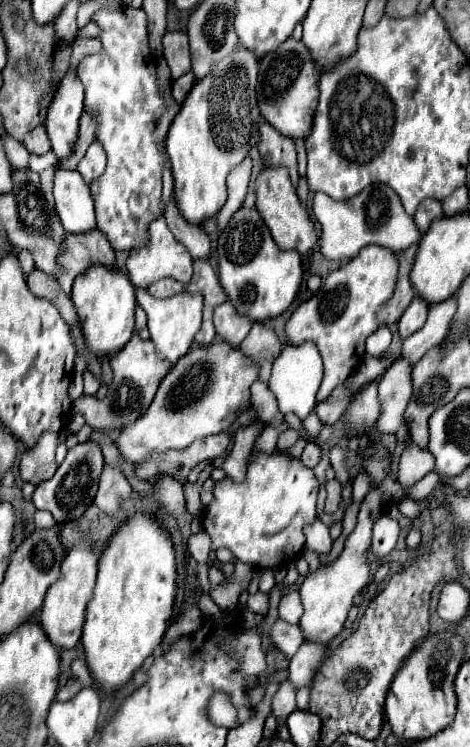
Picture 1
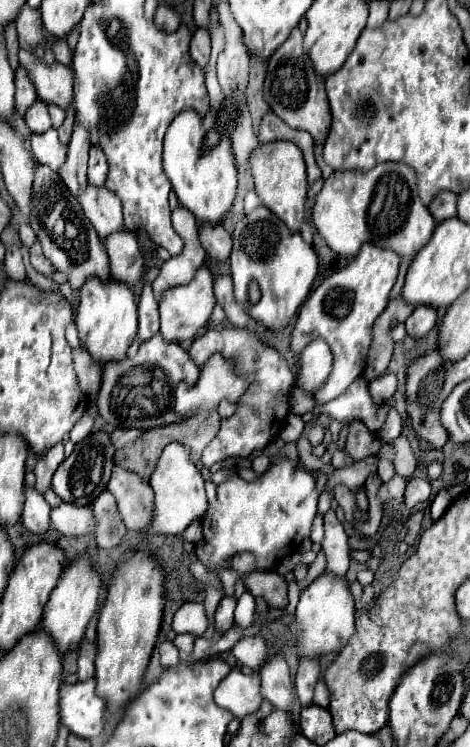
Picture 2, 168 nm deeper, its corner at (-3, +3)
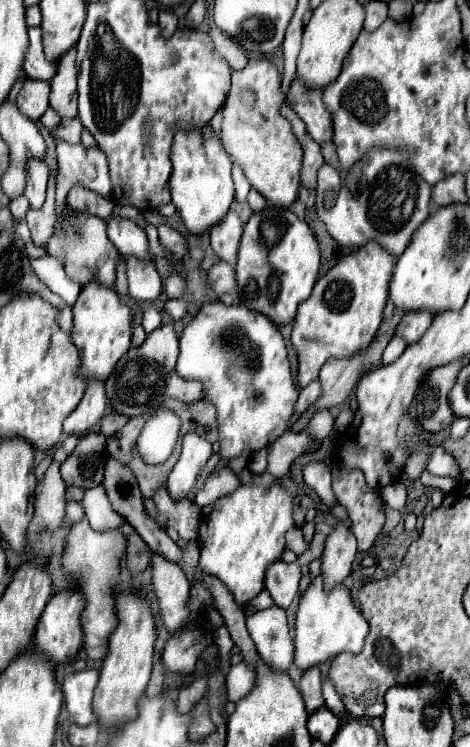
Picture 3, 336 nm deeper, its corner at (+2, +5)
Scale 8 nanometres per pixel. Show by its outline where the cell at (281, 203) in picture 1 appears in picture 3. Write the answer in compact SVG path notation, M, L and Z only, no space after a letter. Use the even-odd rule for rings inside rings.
M256 56L250 60L250 64L244 70L232 70L232 86L228 90L228 96L224 100L222 106L222 132L220 132L220 142L226 148L226 152L230 154L232 162L236 162L242 172L246 174L248 182L252 184L252 188L256 188L272 206L282 206L282 208L290 208L292 202L298 196L298 188L300 188L300 166L302 166L302 148L290 128L290 122L280 114L280 106L284 104L284 94L282 94L282 76L276 70L276 66L264 58L264 56ZM242 92L252 92L254 94L254 106L246 106L242 102Z

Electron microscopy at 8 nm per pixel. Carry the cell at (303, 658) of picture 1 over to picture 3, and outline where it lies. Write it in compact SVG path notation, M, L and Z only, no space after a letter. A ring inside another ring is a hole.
M318 666L310 668L304 672L302 680L300 680L300 692L304 696L306 708L310 714L314 714L316 710L320 710L324 706L324 696L322 696L322 676Z

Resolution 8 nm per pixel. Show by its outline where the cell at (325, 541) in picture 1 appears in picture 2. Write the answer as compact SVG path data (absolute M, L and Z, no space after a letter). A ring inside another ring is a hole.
M329 510L323 516L323 528L325 528L325 538L321 546L327 556L327 570L337 576L345 576L349 568L349 542L343 524L335 518L333 510Z

